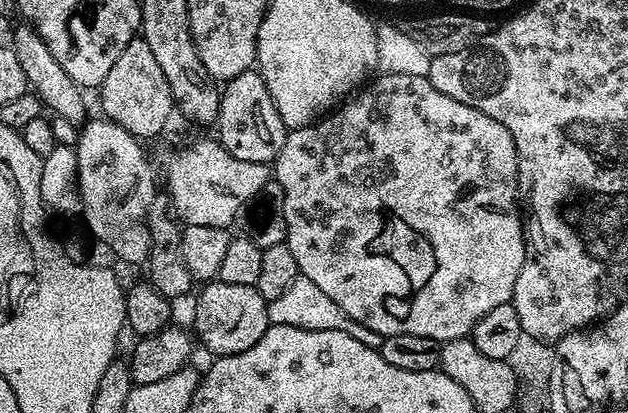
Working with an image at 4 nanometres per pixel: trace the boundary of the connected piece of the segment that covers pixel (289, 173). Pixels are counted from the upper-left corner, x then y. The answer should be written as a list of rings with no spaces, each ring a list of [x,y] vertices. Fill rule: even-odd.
[[[381,73],[374,76],[364,87],[358,88],[348,99],[342,100],[328,115],[314,121],[312,125],[304,125],[298,129],[288,130],[283,147],[279,151],[275,162],[275,179],[279,183],[279,187],[283,187],[283,219],[287,219],[285,244],[291,247],[291,255],[295,255],[298,274],[311,279],[311,283],[315,283],[315,287],[319,287],[319,291],[323,291],[323,295],[327,295],[327,299],[335,302],[351,319],[355,319],[355,323],[375,331],[379,336],[390,337],[391,335],[403,335],[404,333],[407,335],[427,335],[427,339],[435,339],[438,343],[459,339],[460,337],[469,337],[475,323],[479,323],[479,319],[483,319],[483,315],[487,315],[487,311],[492,311],[495,307],[508,305],[512,302],[515,279],[519,279],[519,271],[523,267],[527,244],[527,229],[526,226],[521,226],[521,213],[517,210],[519,186],[517,183],[515,139],[511,139],[511,131],[507,131],[507,127],[503,127],[503,123],[491,119],[491,115],[483,115],[483,111],[479,111],[475,107],[467,107],[467,103],[459,103],[459,99],[451,99],[451,95],[443,95],[443,91],[435,91],[435,87],[428,77]]]

